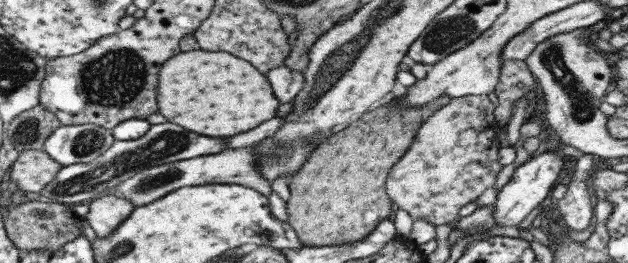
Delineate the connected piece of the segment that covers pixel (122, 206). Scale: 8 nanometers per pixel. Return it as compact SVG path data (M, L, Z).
M104 193L97 199L87 203L88 212L85 215L89 227L97 238L107 239L115 231L115 227L127 219L133 205L125 199L119 199L112 193Z

